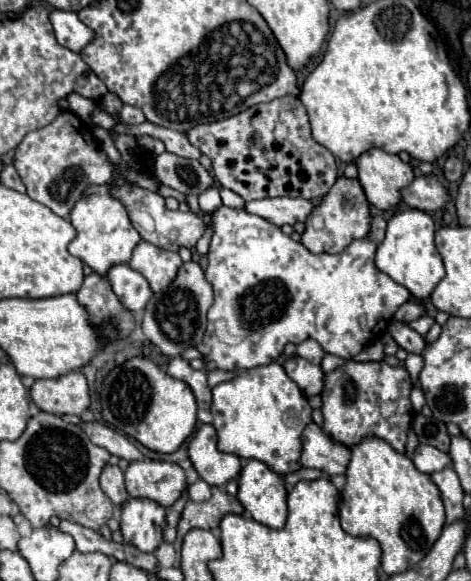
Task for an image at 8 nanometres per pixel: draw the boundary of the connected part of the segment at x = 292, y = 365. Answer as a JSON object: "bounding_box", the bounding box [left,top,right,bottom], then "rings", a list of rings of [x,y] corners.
{"bounding_box":[283,357,325,395],"rings":[[[291,357],[283,363],[287,375],[301,387],[301,391],[305,395],[321,395],[323,391],[323,383],[325,383],[325,373],[321,369],[321,365],[313,365],[307,359],[301,357]]]}

